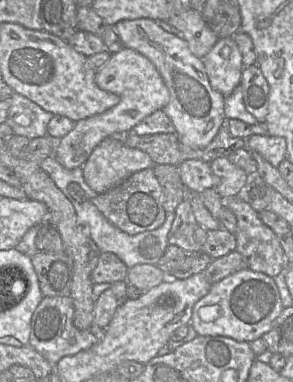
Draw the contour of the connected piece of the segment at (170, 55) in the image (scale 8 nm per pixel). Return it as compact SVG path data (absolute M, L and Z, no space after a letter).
M153 19L121 20L114 27L124 47L147 57L161 75L170 94L163 110L173 122L181 145L190 148L209 145L226 123L225 97L211 87L202 60L192 54L183 37L165 31Z

